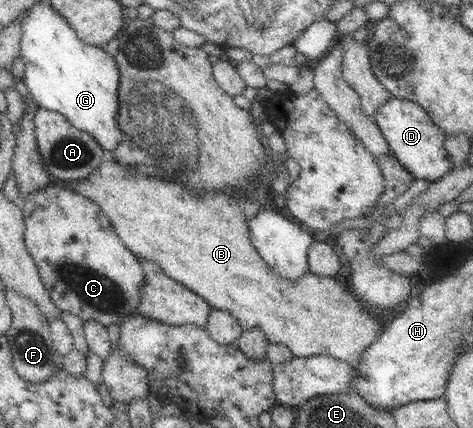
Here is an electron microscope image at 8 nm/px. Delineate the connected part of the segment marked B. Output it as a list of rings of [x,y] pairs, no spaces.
[[[116,159],[107,161],[95,168],[89,177],[78,181],[73,190],[99,204],[123,244],[137,257],[159,264],[167,276],[190,288],[212,308],[229,311],[243,329],[261,329],[269,342],[287,346],[295,357],[329,355],[357,369],[362,354],[384,331],[381,315],[377,316],[377,313],[363,306],[353,292],[339,284],[335,277],[321,276],[311,271],[298,279],[286,279],[278,275],[256,251],[249,236],[248,219],[243,213],[241,201],[231,194],[191,194],[175,182],[155,180],[155,166],[151,166],[151,178],[147,178],[143,166],[145,164],[128,167],[119,164]]]

